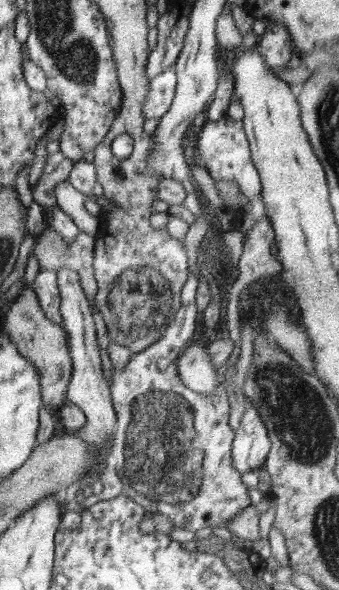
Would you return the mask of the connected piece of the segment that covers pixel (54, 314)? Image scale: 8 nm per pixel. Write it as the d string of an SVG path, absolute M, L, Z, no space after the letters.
M40 268L35 277L33 288L45 316L54 323L62 325L63 317L60 309L61 295L57 284L56 272Z

